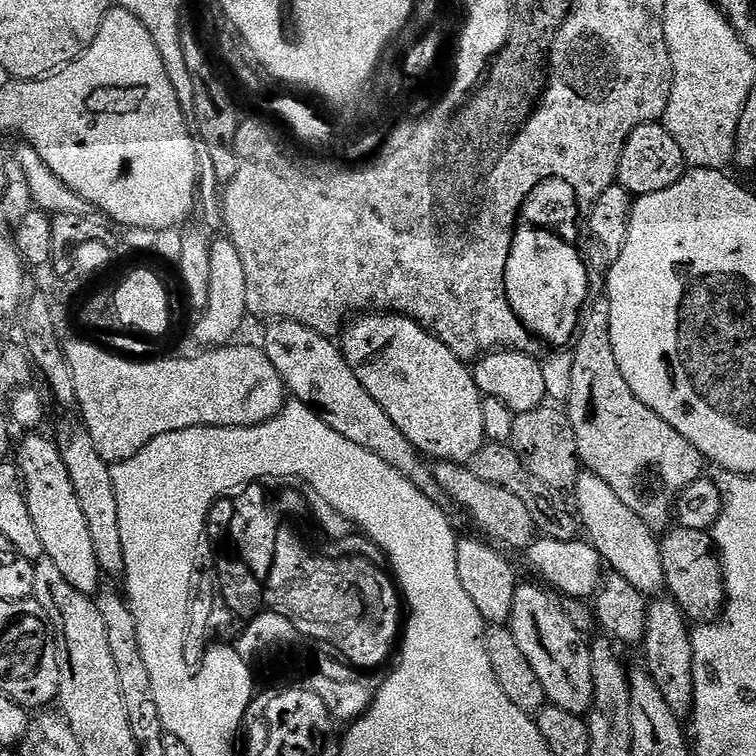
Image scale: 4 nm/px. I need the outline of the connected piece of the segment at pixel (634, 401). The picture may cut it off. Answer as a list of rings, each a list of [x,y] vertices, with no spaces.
[[[593,299],[583,309],[578,339],[575,341],[572,357],[572,373],[570,374],[570,394],[566,401],[568,421],[574,430],[576,439],[576,455],[587,471],[592,472],[614,490],[614,494],[622,500],[646,526],[653,530],[664,530],[673,523],[676,499],[696,480],[701,479],[700,451],[690,443],[670,422],[666,422],[654,410],[650,410],[630,390],[618,362],[614,358],[614,346],[610,342],[610,322],[608,321],[607,299]]]

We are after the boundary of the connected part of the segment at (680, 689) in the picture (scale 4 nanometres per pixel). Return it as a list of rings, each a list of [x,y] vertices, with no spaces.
[[[656,598],[648,605],[646,616],[646,630],[642,651],[648,659],[646,671],[654,678],[654,686],[662,690],[662,698],[674,710],[674,714],[684,718],[692,711],[694,698],[694,674],[692,673],[692,632],[684,611],[671,598]]]

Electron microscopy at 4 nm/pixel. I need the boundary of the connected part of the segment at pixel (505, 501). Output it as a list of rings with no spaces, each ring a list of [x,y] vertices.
[[[443,462],[437,463],[435,467],[431,469],[431,477],[437,489],[441,493],[445,492],[458,507],[465,508],[469,518],[489,536],[489,541],[497,540],[492,542],[505,544],[508,548],[529,548],[534,539],[534,525],[530,510],[526,510],[526,505],[515,494],[510,494],[510,490],[502,490],[502,486],[482,482],[482,478],[475,476],[467,467]]]

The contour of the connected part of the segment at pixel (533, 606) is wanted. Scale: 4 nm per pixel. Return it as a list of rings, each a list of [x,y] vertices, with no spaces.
[[[524,583],[517,587],[510,621],[512,633],[522,654],[526,654],[526,662],[530,662],[534,674],[538,674],[538,682],[542,682],[545,697],[555,707],[575,716],[584,716],[592,711],[594,698],[589,645],[584,645],[585,637],[572,625],[567,611],[548,600],[549,593],[543,587],[540,588]]]

